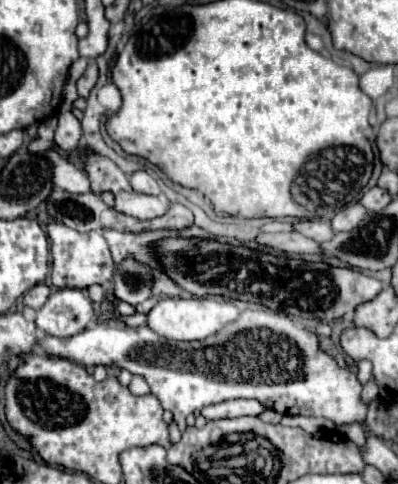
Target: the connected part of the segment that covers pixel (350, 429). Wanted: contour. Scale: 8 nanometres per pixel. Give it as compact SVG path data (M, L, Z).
M344 424L344 426L340 426L338 428L342 434L346 434L360 450L364 450L364 444L366 444L366 432L364 432L364 428L362 428L362 424Z

